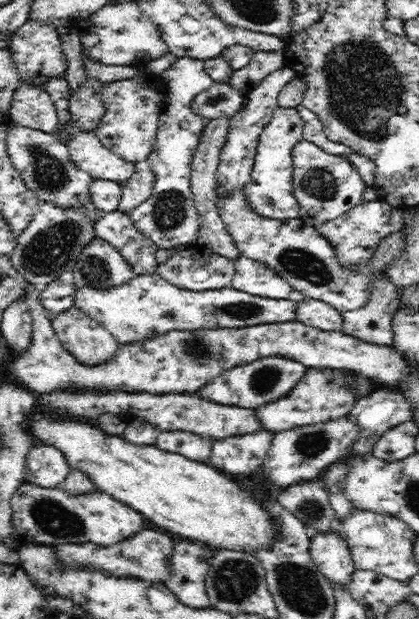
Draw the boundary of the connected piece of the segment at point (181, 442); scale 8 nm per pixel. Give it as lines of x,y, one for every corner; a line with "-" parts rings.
177,430
177,432
161,432
157,436
157,446
167,452
179,452
187,458
207,462
211,440
201,438
197,434
189,434
185,430

